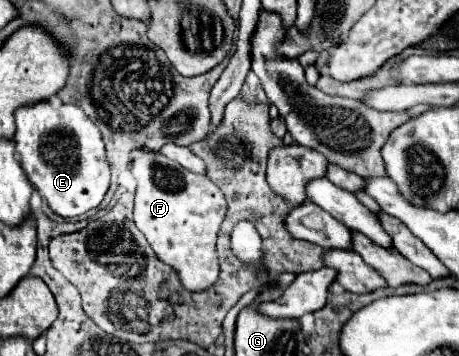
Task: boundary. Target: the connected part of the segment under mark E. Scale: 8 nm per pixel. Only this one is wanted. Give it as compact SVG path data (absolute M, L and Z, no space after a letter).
M50 102L16 110L16 154L30 184L44 196L50 210L62 218L74 218L100 206L110 188L110 162L102 134L74 104L54 108Z

